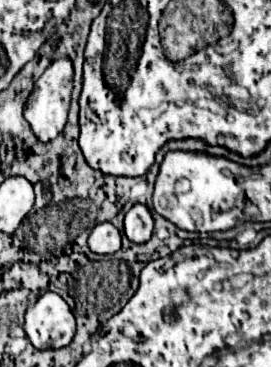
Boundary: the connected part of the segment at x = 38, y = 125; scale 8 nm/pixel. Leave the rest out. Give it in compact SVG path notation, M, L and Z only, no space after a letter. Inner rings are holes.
M60 58L60 60L52 62L44 70L44 74L36 80L34 90L32 90L32 94L26 102L24 118L32 126L38 140L42 140L42 142L48 142L48 140L56 138L64 130L68 108L70 108L70 94L72 94L72 72L74 72L72 62L68 58Z

